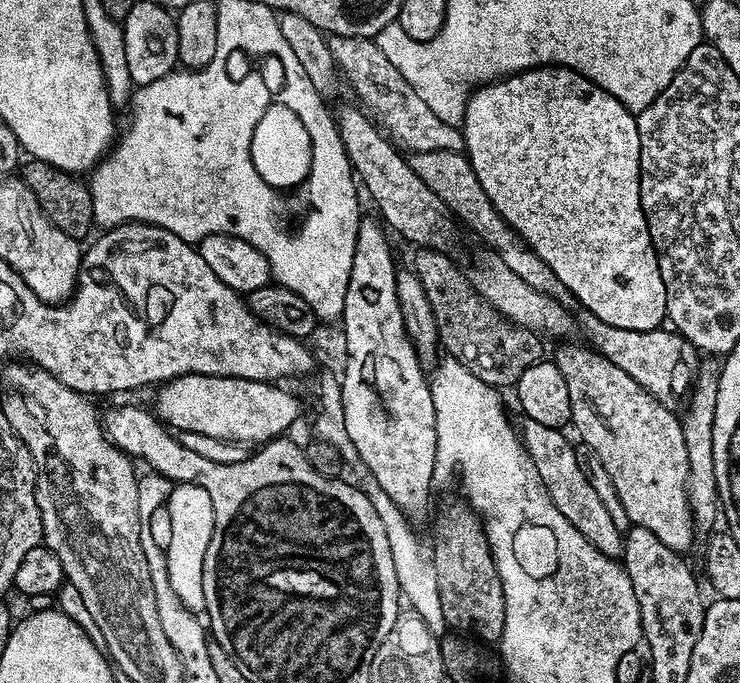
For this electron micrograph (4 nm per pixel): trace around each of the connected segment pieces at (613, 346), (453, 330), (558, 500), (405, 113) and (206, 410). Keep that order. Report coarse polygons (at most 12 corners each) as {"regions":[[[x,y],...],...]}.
{"regions":[[[581,311],[587,340],[675,409],[701,353],[675,330],[622,330]],[[448,252],[410,268],[443,351],[494,389],[545,359],[545,341],[476,292]],[[527,418],[520,439],[554,506],[586,542],[623,557],[576,444]],[[327,37],[339,75],[405,153],[464,152],[375,39]],[[206,374],[159,385],[177,433],[259,446],[300,400],[279,383]]]}

